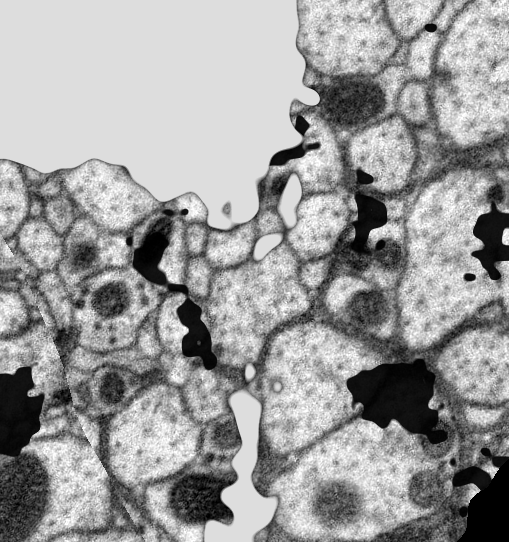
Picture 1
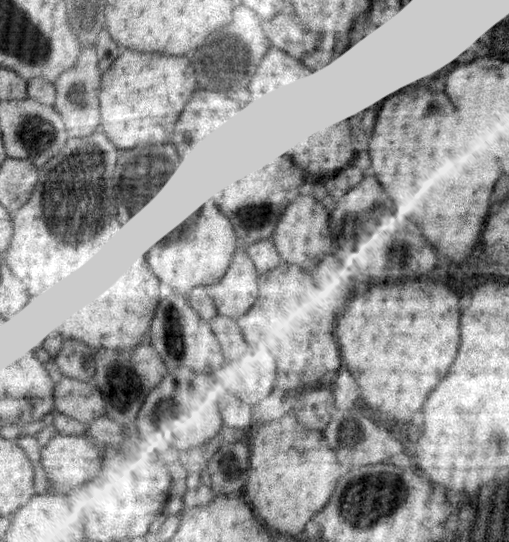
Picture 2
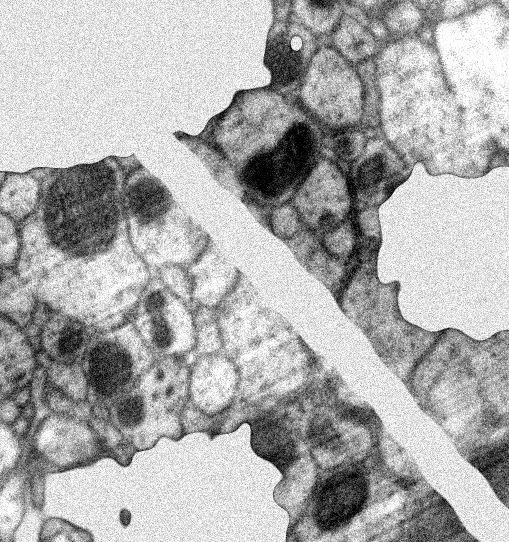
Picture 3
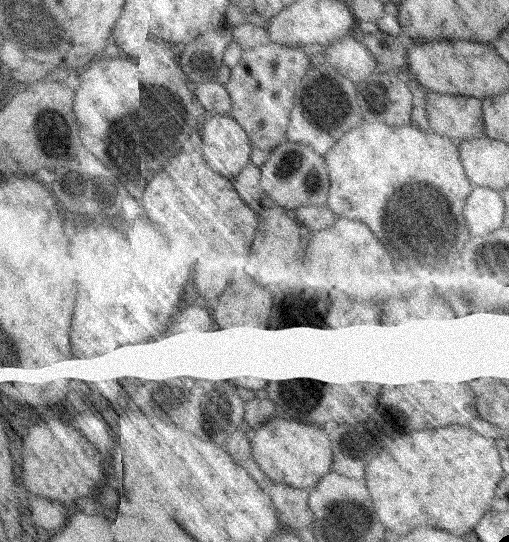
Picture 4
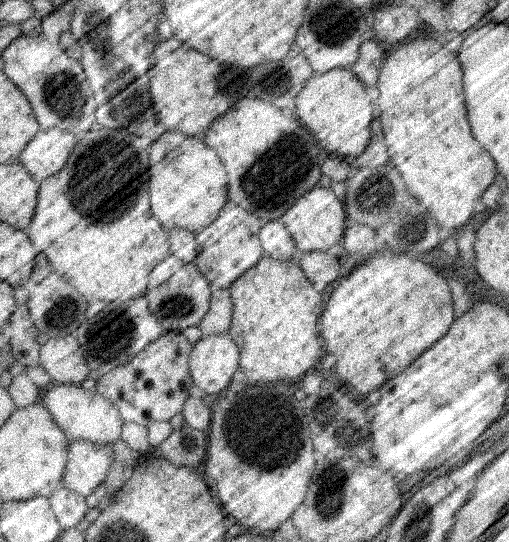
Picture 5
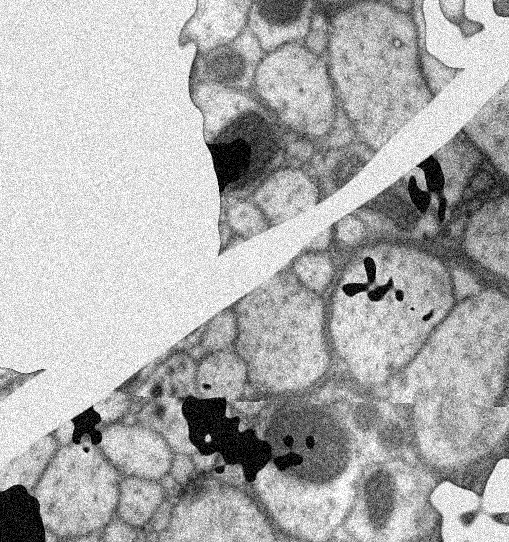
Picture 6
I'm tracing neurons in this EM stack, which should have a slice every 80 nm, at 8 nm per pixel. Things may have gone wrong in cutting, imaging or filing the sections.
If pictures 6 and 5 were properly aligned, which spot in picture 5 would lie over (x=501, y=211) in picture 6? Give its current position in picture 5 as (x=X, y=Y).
(x=508, y=225)

